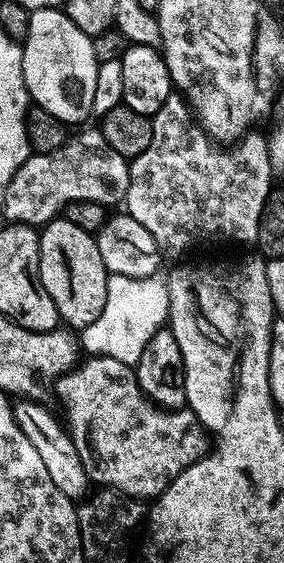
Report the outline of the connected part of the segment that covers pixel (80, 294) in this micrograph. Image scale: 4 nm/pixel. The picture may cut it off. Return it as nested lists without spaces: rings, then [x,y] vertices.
[[[63,217],[51,219],[39,232],[40,237],[40,280],[50,293],[61,320],[69,328],[83,329],[90,326],[102,313],[106,305],[106,293],[110,276],[98,253],[93,232],[78,229],[74,221]]]

